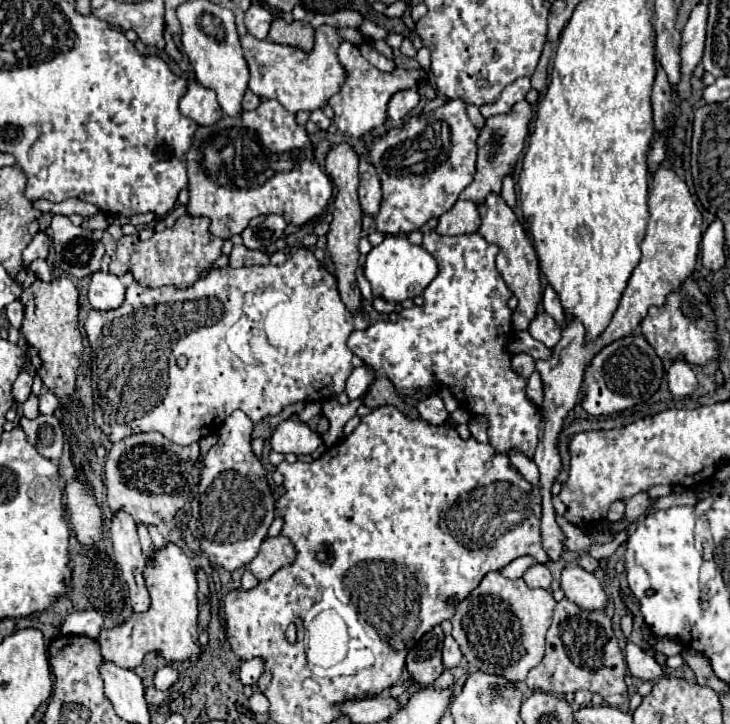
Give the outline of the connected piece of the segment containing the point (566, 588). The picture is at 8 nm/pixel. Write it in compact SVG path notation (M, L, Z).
M576 563L562 571L562 591L566 593L566 599L582 611L604 611L608 605L608 595L596 575Z

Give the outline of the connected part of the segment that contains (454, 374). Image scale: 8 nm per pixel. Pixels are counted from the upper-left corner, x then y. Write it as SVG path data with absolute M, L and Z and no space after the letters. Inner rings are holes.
M426 231L422 247L434 255L438 261L438 275L424 291L424 305L402 309L398 319L392 321L376 321L364 331L352 331L348 337L348 347L356 353L376 375L386 375L396 385L402 397L410 397L414 401L424 399L426 395L418 395L420 387L430 385L446 385L456 395L458 403L466 407L472 415L486 415L488 417L488 435L496 451L508 453L512 447L522 451L526 457L532 459L538 443L538 431L542 417L538 407L526 397L526 381L516 375L510 367L512 355L504 353L504 343L514 335L510 315L512 309L506 305L512 297L512 291L500 279L496 271L494 259L498 255L498 247L486 243L480 235L438 235L436 231Z

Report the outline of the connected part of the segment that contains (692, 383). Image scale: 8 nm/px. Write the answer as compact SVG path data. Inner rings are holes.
M674 361L666 373L670 393L676 397L688 397L698 389L698 379L686 361Z

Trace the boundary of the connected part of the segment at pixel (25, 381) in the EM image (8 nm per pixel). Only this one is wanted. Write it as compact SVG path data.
M20 371L18 379L14 381L14 389L12 389L14 399L24 403L28 399L28 395L30 395L30 387L32 387L32 375L28 371Z

